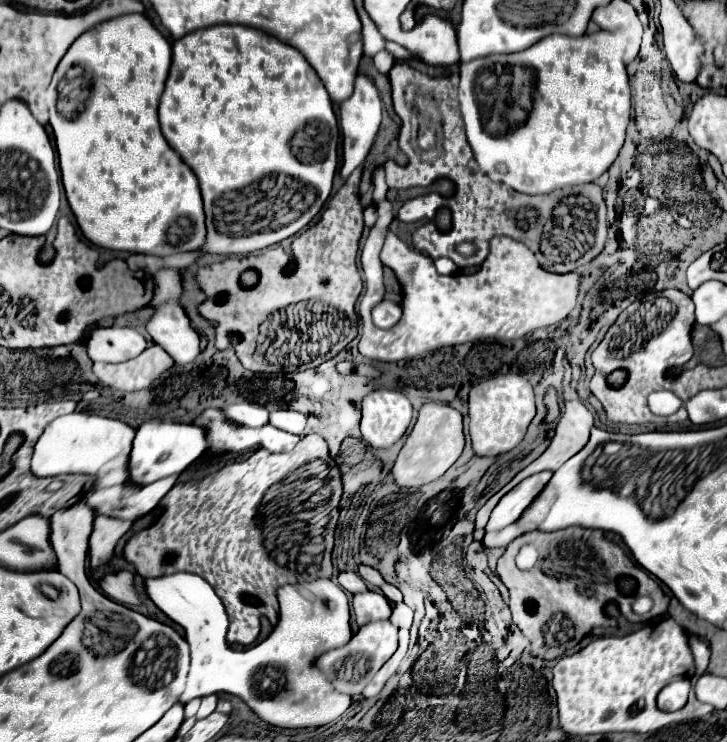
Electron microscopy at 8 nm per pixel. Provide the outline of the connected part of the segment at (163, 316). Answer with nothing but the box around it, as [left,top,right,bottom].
[147,288,199,364]

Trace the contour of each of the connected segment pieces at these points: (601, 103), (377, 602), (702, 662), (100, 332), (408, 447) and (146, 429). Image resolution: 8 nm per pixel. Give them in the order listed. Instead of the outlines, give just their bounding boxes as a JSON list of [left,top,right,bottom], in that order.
[[459,30,631,194],[353,592,391,626],[689,636,711,676],[87,328,147,362],[391,402,465,488],[129,420,209,484]]

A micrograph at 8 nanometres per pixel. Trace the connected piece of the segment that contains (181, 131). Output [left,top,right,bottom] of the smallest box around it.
[159,24,339,254]

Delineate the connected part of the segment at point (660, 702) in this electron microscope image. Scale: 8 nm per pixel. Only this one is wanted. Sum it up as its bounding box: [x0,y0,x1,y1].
[657,680,693,712]

